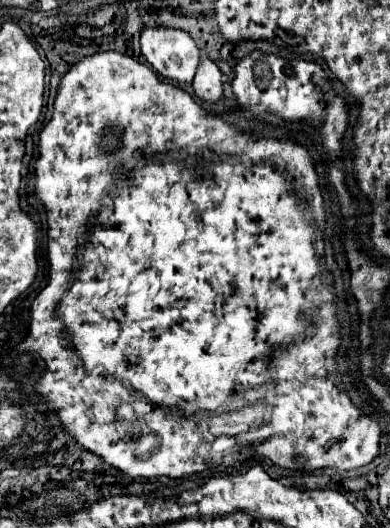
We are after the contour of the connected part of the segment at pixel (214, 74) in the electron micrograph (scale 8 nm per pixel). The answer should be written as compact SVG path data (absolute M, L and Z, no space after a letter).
M201 55L201 63L197 67L197 75L193 79L193 89L195 95L203 101L219 101L223 97L223 81L221 81L223 73L219 71L219 67L207 57Z

